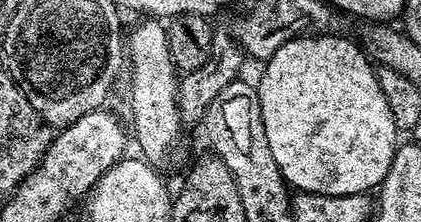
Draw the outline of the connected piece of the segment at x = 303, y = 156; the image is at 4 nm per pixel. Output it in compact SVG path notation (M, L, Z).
M335 32L294 38L266 59L267 67L257 81L265 136L269 136L273 160L288 187L304 194L349 196L374 191L383 185L400 145L401 131L395 126L393 112L389 112L389 100L385 100L381 90L376 67L364 47L355 42L338 38Z

